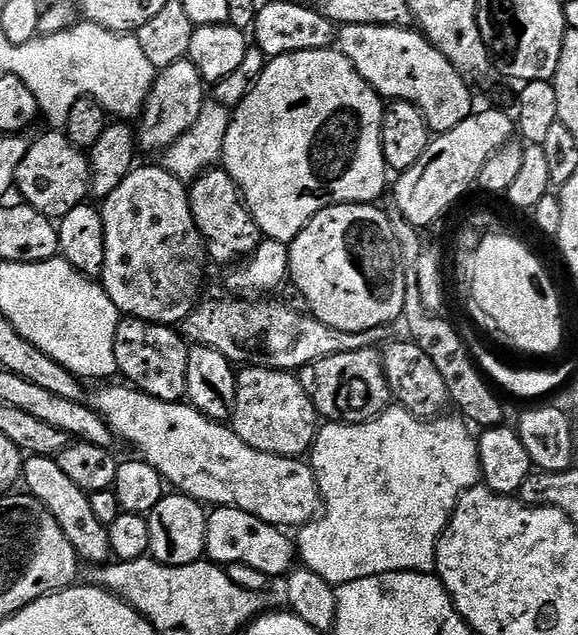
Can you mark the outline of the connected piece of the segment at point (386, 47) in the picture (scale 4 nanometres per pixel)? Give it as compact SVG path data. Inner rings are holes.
M345 24L338 29L337 48L349 58L349 62L353 62L361 78L365 78L365 82L370 84L380 97L391 102L404 100L405 103L415 106L426 118L432 133L438 134L453 130L453 126L465 122L465 118L472 115L473 107L471 108L471 92L467 89L470 88L468 81L463 79L458 70L418 30Z

